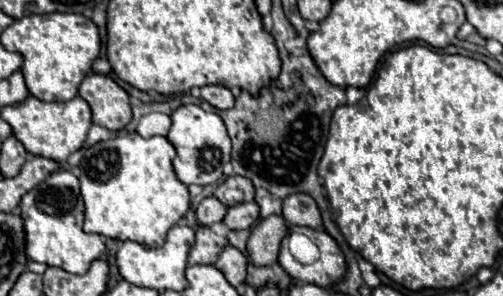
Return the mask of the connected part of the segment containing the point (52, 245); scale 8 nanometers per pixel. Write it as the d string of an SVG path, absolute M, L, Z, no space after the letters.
M57 170L47 180L27 192L19 204L19 212L25 220L27 232L27 256L29 260L43 262L47 266L63 268L71 274L85 274L93 260L105 252L105 242L99 234L83 232L83 212L79 180L69 170Z

